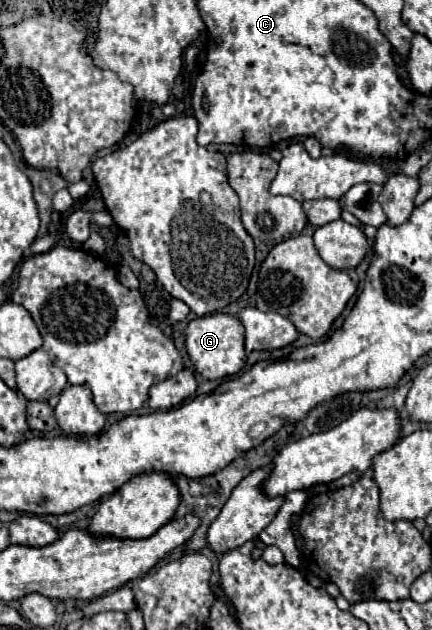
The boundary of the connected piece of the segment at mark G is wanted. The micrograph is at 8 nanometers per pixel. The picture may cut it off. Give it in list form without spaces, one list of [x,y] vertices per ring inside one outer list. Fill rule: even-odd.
[[[214,312],[212,316],[194,318],[186,328],[186,352],[194,364],[194,370],[206,380],[218,380],[240,372],[246,364],[244,350],[244,326],[236,316]]]

